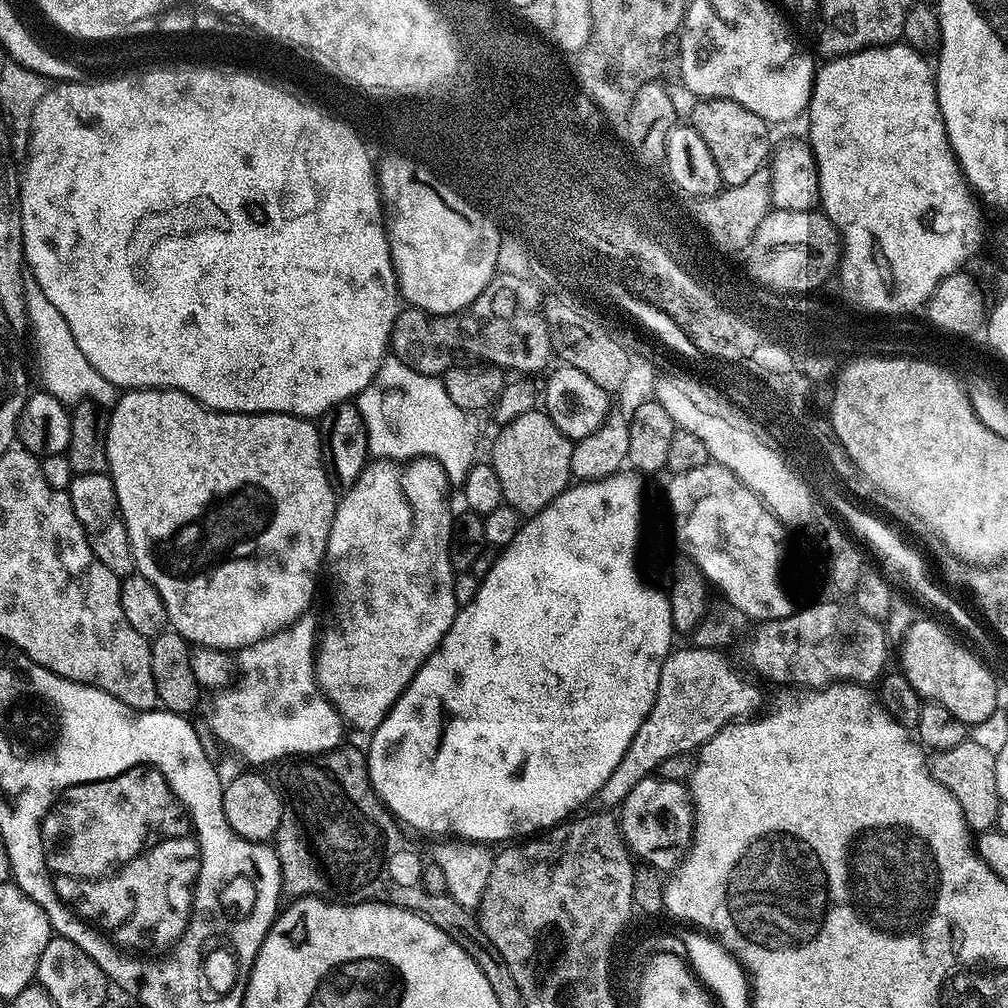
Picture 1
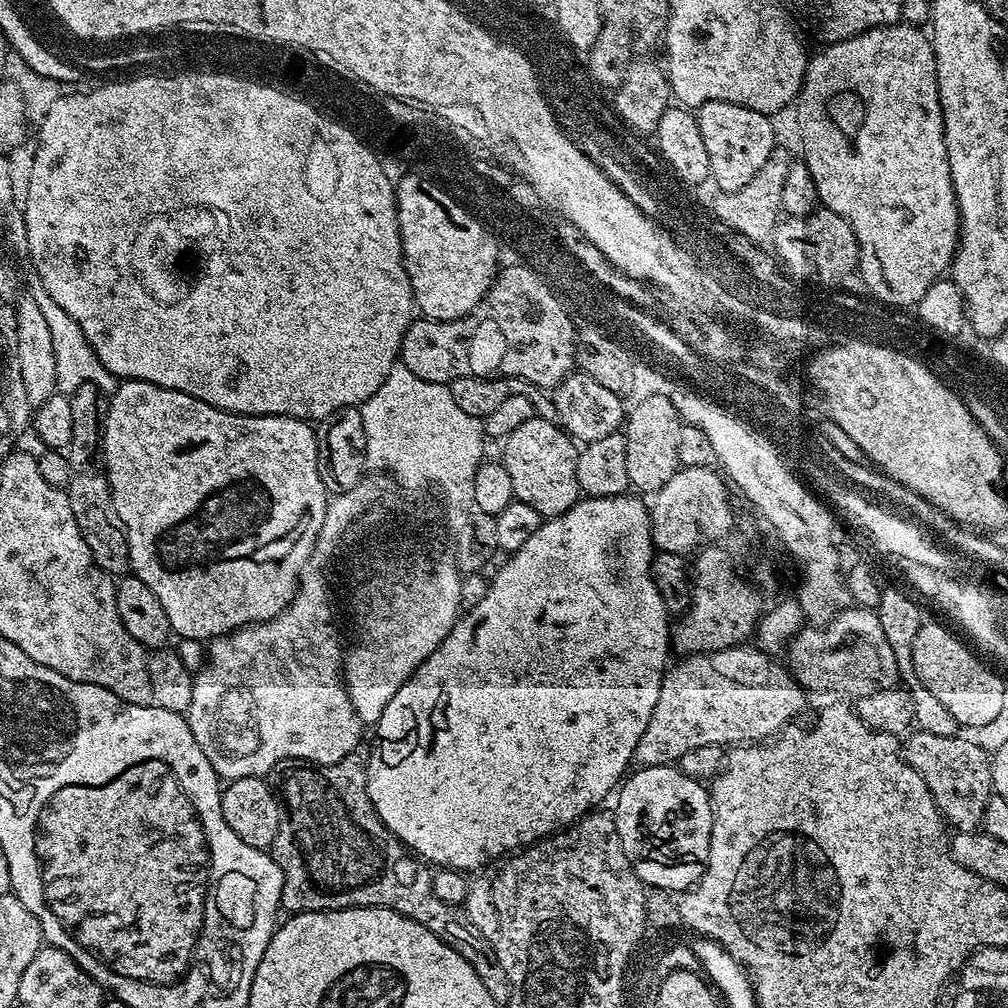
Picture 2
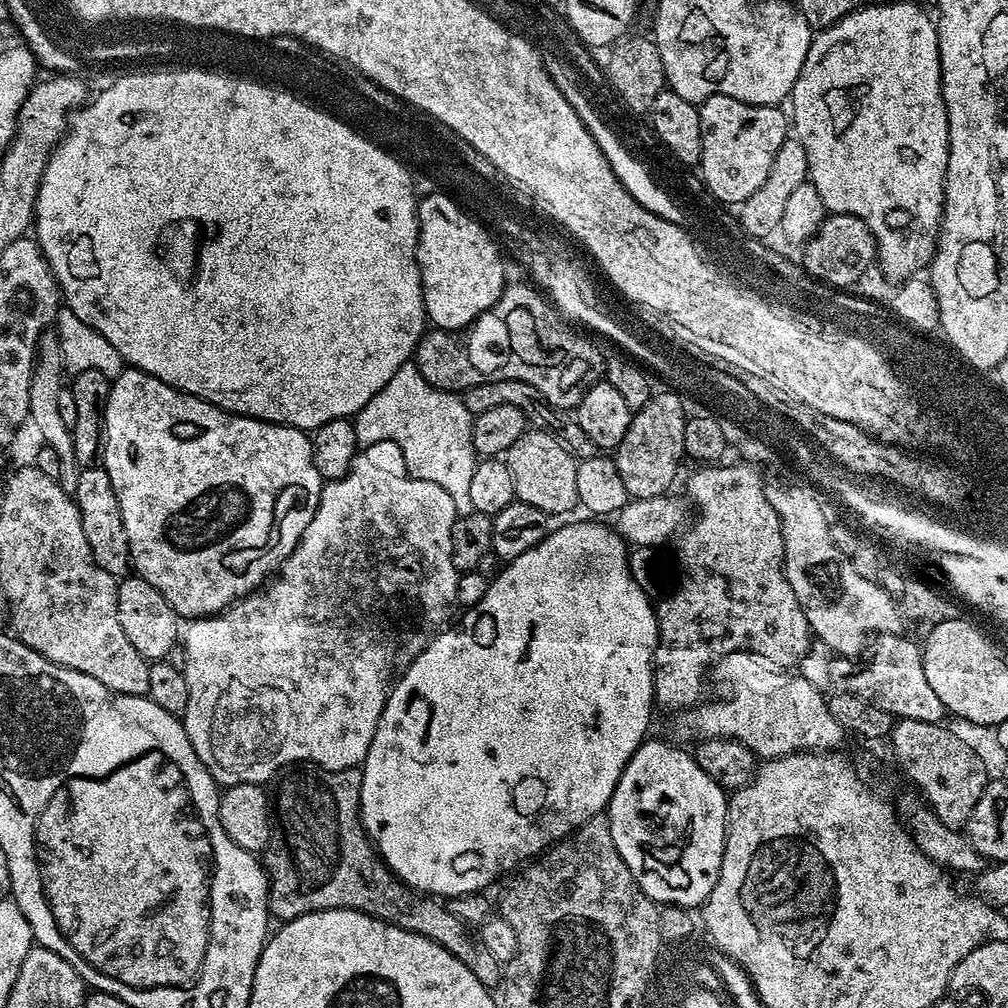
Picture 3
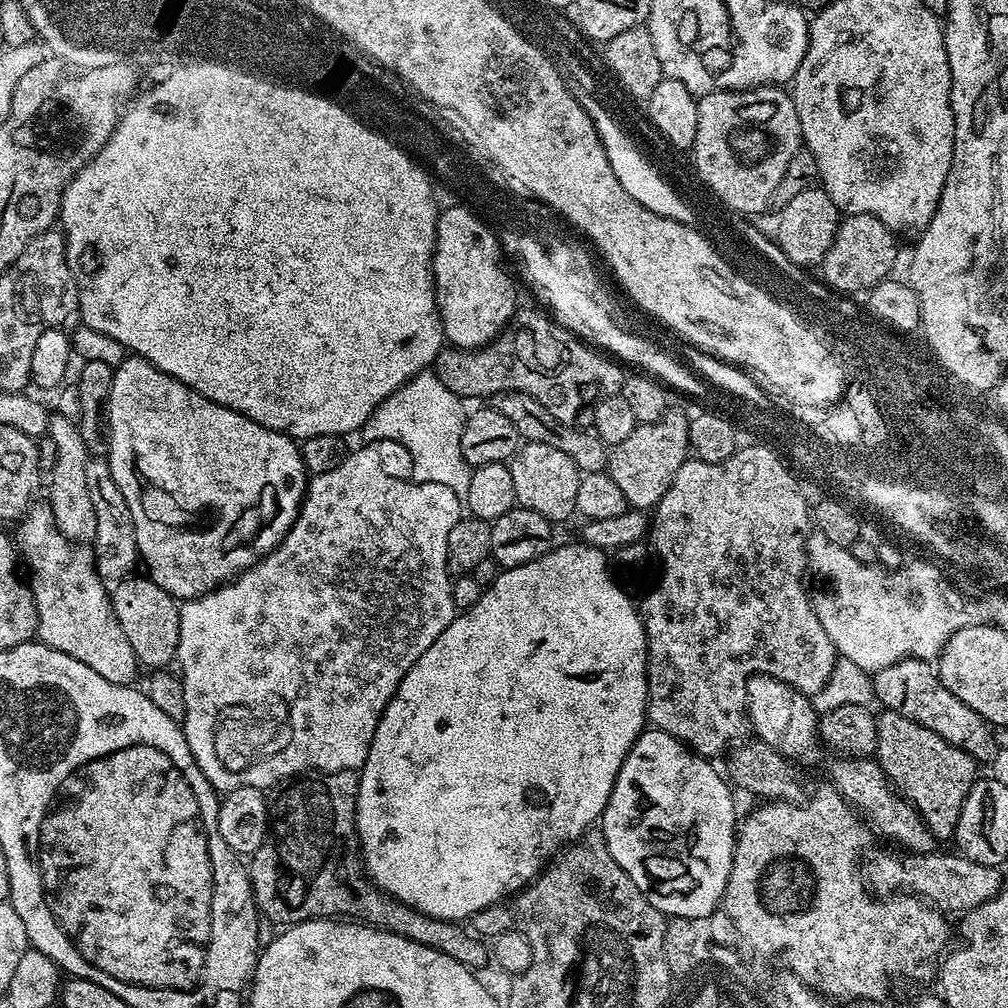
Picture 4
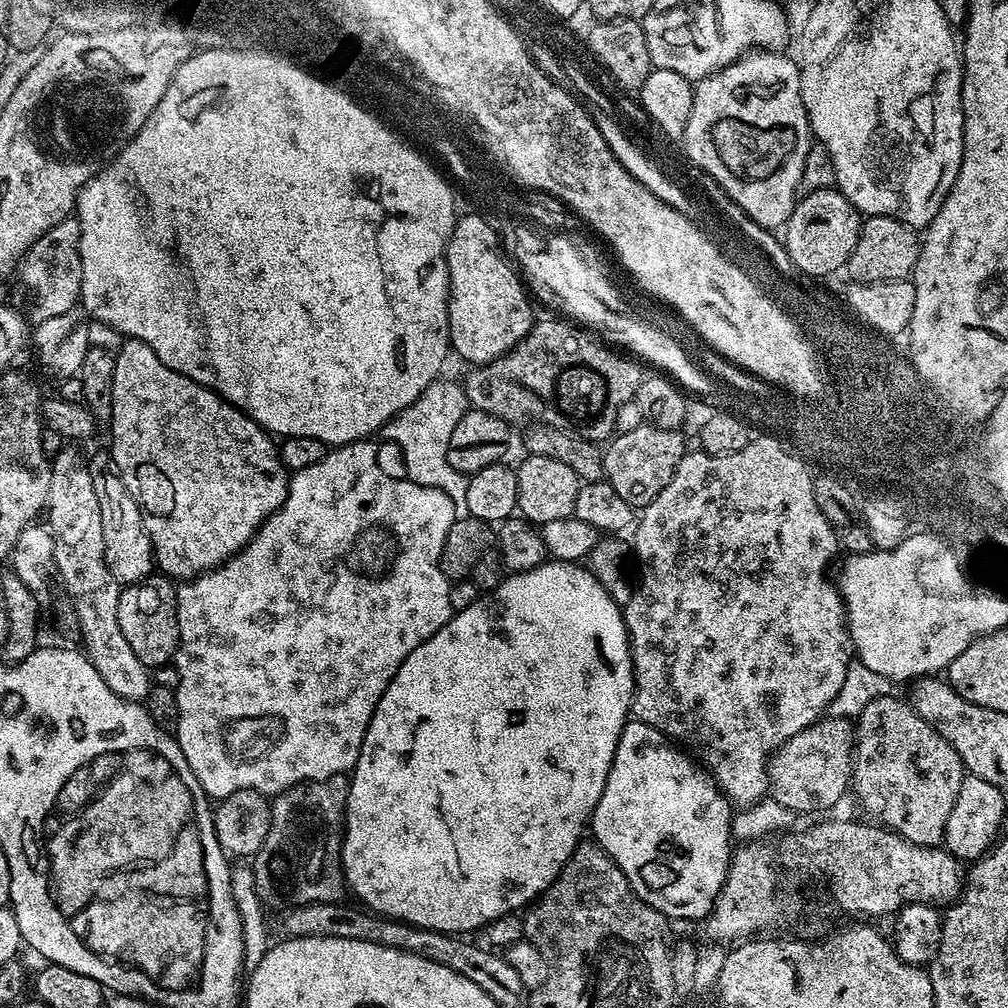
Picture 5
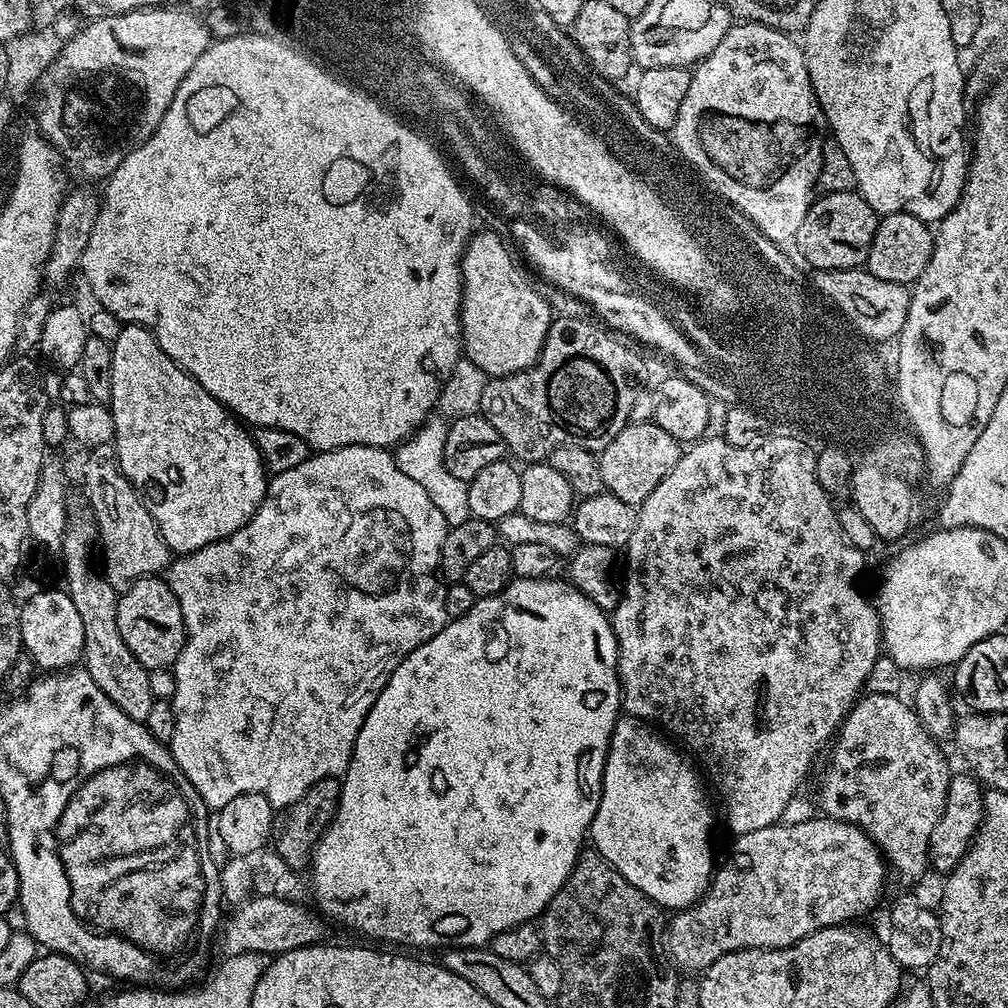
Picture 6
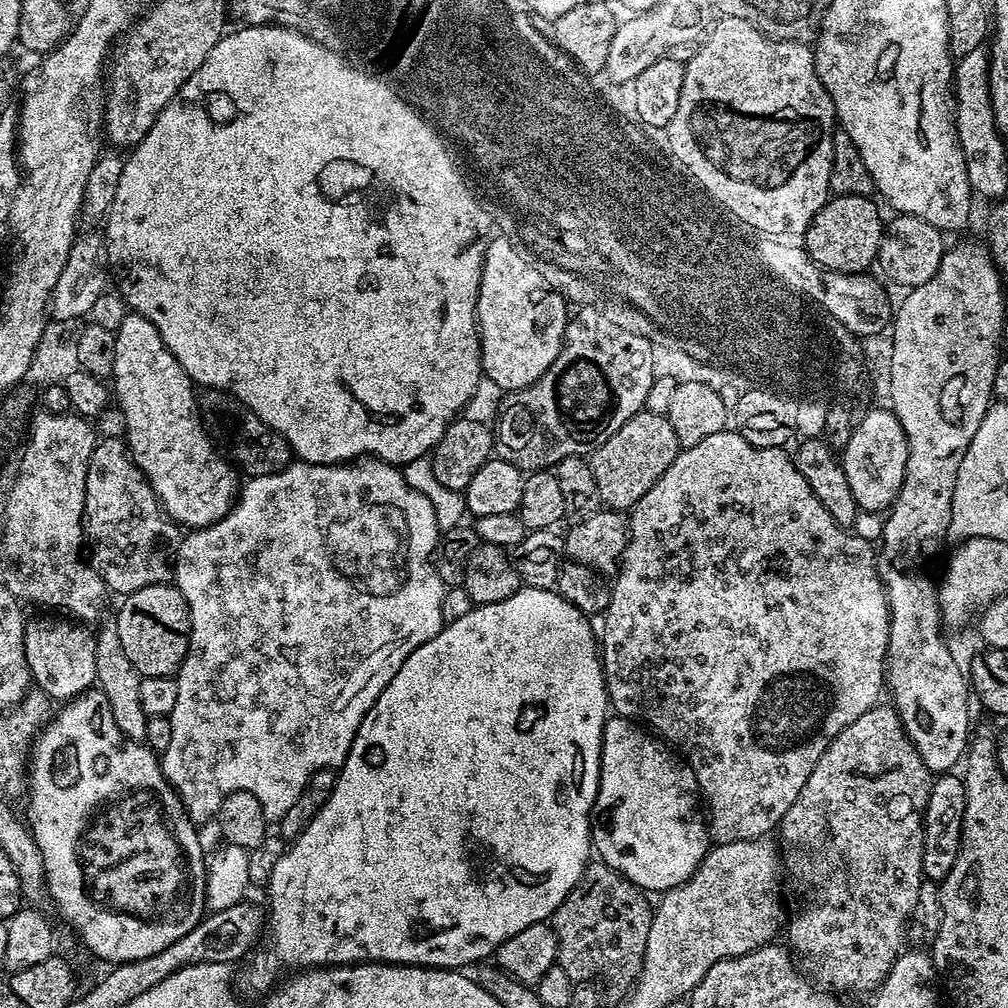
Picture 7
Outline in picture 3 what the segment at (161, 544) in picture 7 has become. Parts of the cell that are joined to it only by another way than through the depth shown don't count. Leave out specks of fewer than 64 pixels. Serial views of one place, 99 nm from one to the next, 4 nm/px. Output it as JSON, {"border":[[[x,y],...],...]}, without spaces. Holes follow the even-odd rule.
{"border":[[[102,466],[81,467],[74,499],[82,518],[82,534],[86,534],[86,542],[90,542],[94,562],[111,576],[123,578],[129,575],[132,555],[126,538],[126,526],[122,522],[122,510],[118,506],[114,486],[110,486],[110,474],[106,474]]]}

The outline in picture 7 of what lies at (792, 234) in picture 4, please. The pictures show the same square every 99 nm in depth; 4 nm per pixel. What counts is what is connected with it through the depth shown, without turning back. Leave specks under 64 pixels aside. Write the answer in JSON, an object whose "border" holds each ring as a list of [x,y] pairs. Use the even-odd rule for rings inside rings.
{"border":[[[832,196],[822,210],[816,212],[816,217],[810,222],[802,237],[802,247],[808,251],[810,258],[824,268],[835,272],[867,273],[868,268],[877,263],[880,255],[880,240],[884,237],[885,221],[880,220],[880,212],[876,209],[877,201],[866,196]]]}

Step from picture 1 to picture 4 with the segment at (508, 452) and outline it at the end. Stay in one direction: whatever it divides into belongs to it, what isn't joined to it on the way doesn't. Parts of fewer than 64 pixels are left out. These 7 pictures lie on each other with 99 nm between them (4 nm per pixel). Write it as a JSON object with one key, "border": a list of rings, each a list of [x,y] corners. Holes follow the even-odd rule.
{"border":[[[533,440],[521,443],[517,453],[510,461],[514,478],[516,504],[529,508],[545,516],[547,520],[559,522],[576,512],[578,486],[582,475],[576,463],[562,450],[546,446],[546,442]]]}

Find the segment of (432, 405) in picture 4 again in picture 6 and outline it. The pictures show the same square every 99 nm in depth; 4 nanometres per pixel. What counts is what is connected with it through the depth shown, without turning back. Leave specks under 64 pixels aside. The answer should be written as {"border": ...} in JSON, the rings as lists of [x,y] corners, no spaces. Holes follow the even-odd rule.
{"border":[[[431,416],[424,421],[407,440],[397,447],[395,451],[396,465],[407,474],[414,482],[418,483],[430,500],[434,502],[438,510],[442,511],[443,518],[449,527],[461,525],[462,522],[471,519],[469,510],[468,483],[460,478],[454,478],[445,468],[445,442],[448,433],[447,421],[440,416]]]}

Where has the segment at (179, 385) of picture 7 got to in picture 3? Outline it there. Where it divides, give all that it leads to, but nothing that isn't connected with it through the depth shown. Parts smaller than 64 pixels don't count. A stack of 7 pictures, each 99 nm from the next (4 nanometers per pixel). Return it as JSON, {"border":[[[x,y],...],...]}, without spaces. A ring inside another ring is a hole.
{"border":[[[125,367],[118,379],[111,381],[108,405],[104,411],[104,434],[102,437],[102,467],[110,474],[110,486],[118,498],[122,510],[122,522],[126,526],[126,538],[132,555],[132,568],[150,586],[154,586],[170,602],[177,616],[199,618],[214,616],[223,612],[229,604],[255,592],[279,569],[284,560],[296,549],[310,518],[320,505],[322,477],[312,460],[312,441],[307,431],[291,428],[285,424],[272,424],[268,420],[255,420],[252,416],[237,416],[235,412],[225,412],[189,392],[179,392],[166,382],[146,374],[141,368]]]}

